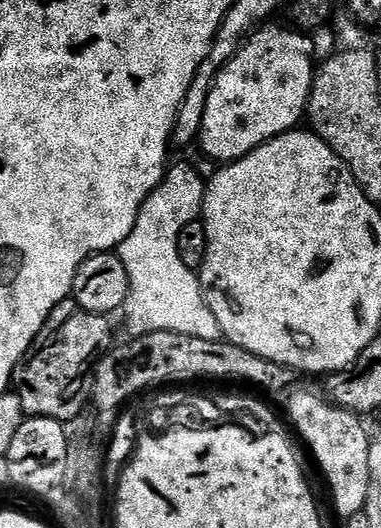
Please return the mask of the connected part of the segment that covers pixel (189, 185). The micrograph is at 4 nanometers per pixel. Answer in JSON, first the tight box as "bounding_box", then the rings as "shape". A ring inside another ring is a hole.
{"bounding_box":[117,162,223,340],"shape":[[[179,162],[164,173],[163,181],[141,204],[141,212],[133,224],[133,232],[117,247],[121,264],[129,272],[129,296],[125,307],[128,335],[151,334],[154,330],[181,332],[197,336],[197,340],[223,338],[217,316],[203,299],[203,287],[196,271],[181,261],[177,252],[177,236],[185,224],[200,221],[207,182],[197,171]]]}

